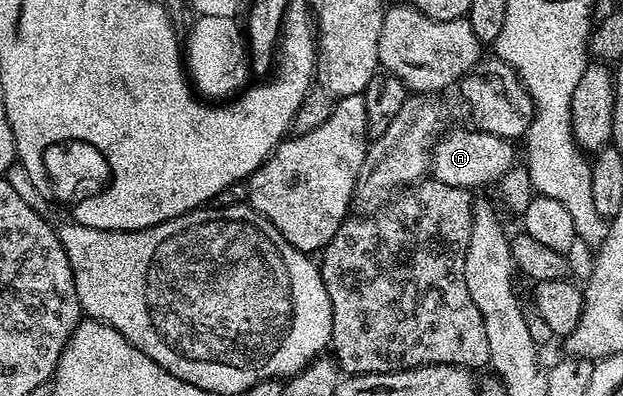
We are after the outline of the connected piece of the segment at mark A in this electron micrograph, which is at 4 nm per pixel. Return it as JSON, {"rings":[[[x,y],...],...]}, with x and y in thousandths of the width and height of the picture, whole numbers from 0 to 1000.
{"rings":[[[770,326],[758,328],[716,328],[703,348],[685,402],[685,422],[693,449],[705,455],[711,467],[761,477],[759,472],[778,472],[783,462],[798,467],[804,449],[827,422],[827,407],[823,407],[825,364],[819,354]]]}

